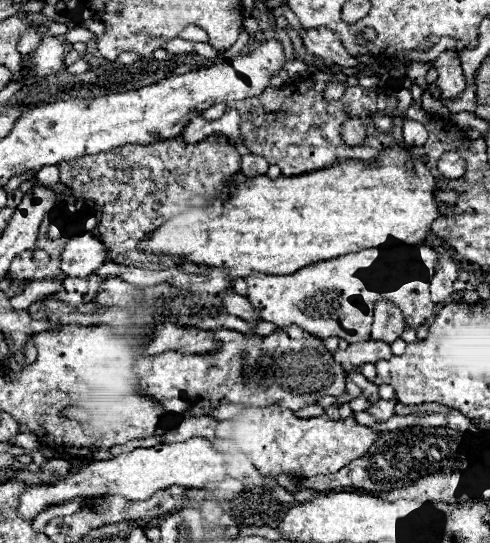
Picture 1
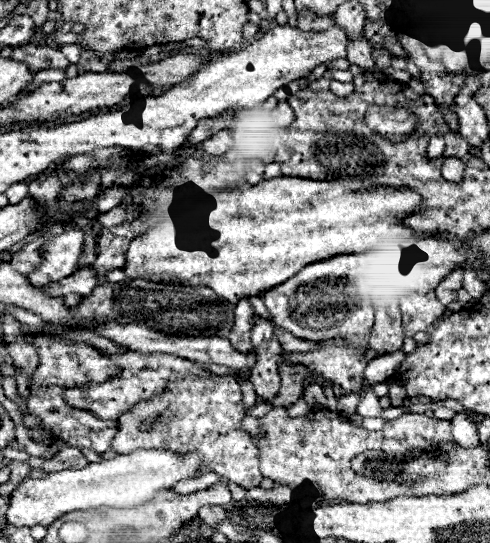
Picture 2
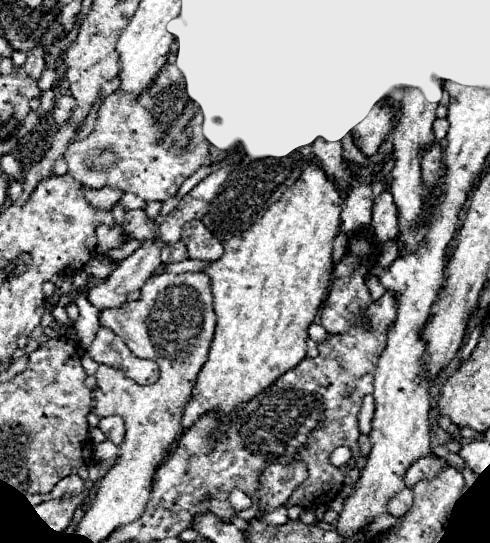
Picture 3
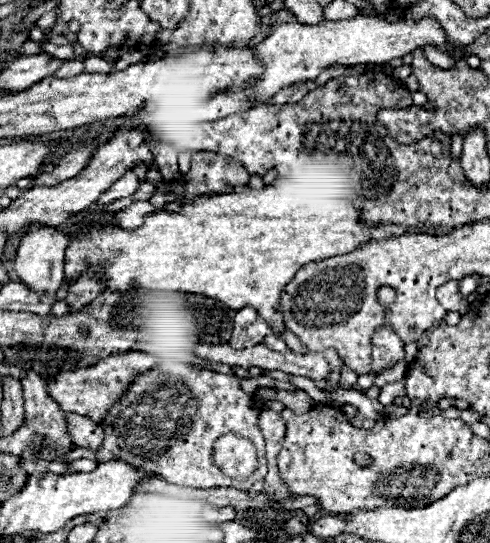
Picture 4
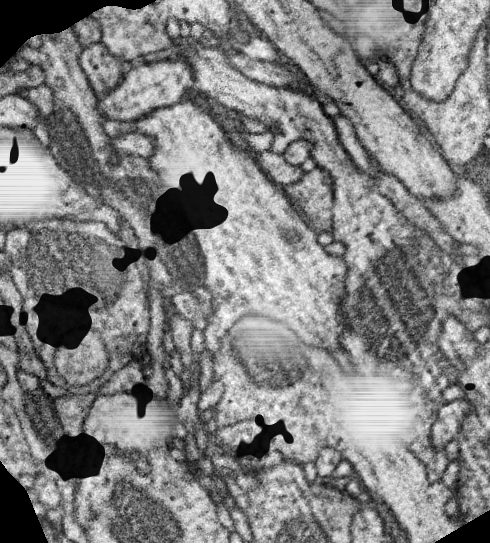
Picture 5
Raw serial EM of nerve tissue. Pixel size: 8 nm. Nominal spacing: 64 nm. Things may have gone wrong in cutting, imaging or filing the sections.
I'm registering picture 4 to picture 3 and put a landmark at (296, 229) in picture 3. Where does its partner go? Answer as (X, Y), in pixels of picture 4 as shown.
(181, 253)

